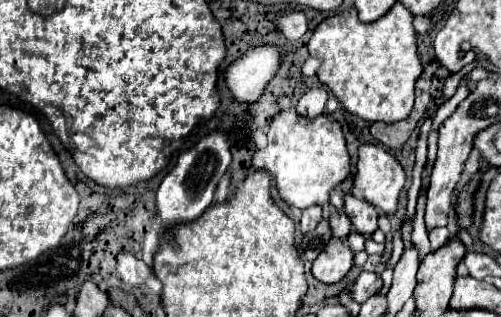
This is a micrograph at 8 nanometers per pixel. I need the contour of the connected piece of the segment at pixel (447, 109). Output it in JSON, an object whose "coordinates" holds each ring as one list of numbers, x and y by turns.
{"coordinates":[[462,78,458,92,456,92,446,104,442,104,442,106,438,108,438,112,436,112,436,116,434,116,434,124,432,124,432,128,440,126,440,124,442,124,442,122,456,110,456,106,458,106,466,96,468,96,468,90,466,90,466,78]]}

